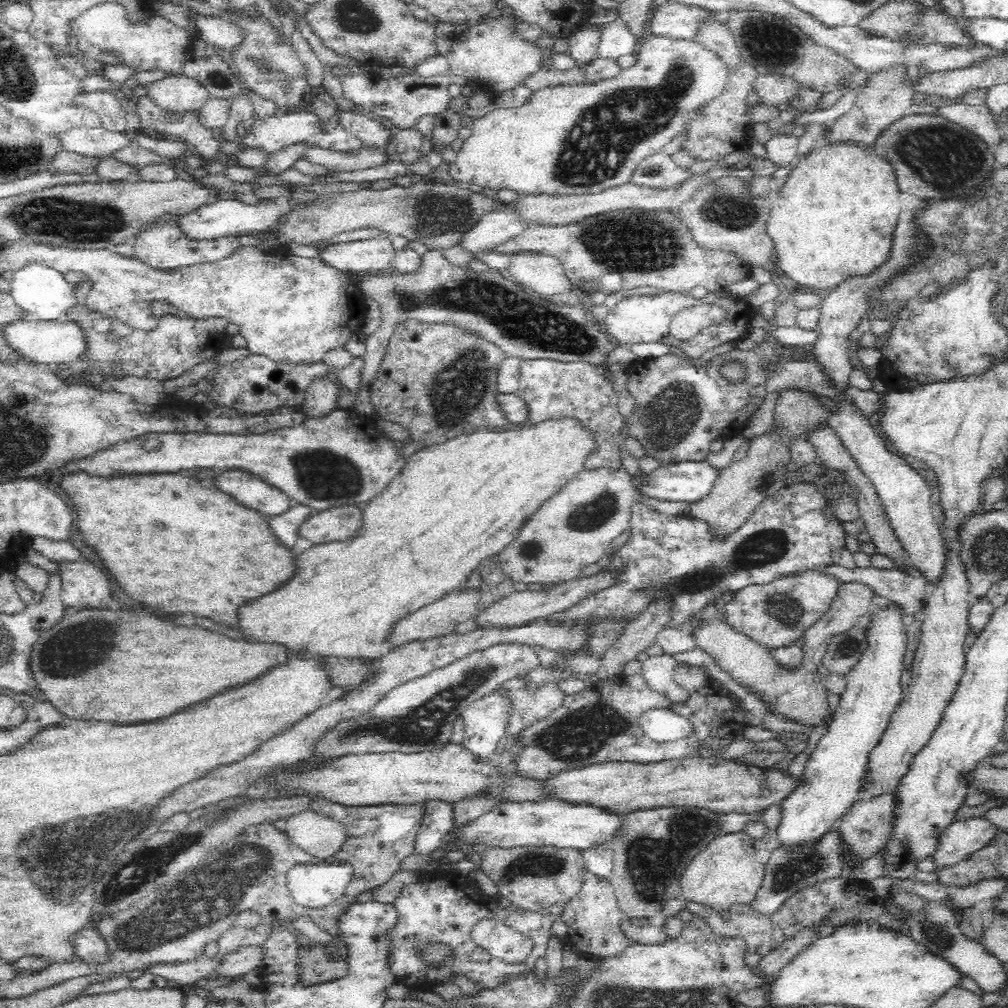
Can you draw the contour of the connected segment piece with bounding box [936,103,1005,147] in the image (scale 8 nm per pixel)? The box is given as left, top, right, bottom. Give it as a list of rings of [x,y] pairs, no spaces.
[[[953,103],[951,106],[944,106],[936,114],[942,114],[942,117],[964,126],[968,131],[978,135],[987,145],[998,147],[1005,139],[985,103],[982,105]]]

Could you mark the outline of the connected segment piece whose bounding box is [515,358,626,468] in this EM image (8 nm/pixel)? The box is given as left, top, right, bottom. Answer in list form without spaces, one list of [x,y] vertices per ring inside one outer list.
[[[524,358],[520,361],[520,384],[515,394],[526,401],[532,422],[569,416],[583,422],[584,426],[597,434],[598,452],[589,458],[585,468],[620,468],[619,449],[622,441],[619,431],[626,419],[619,411],[618,398],[613,388],[612,377],[602,365]]]

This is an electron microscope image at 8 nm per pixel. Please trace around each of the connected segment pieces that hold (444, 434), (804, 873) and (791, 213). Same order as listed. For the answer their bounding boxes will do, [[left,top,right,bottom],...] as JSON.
[[370,318,511,446],[744,828,866,918],[767,140,900,289]]

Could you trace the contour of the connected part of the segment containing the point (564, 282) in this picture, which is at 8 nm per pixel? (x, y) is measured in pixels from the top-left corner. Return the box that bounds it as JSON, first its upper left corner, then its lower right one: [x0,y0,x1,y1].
[506,251,573,295]

